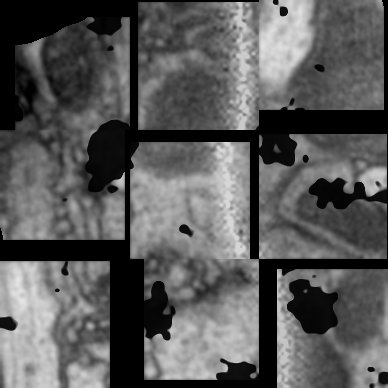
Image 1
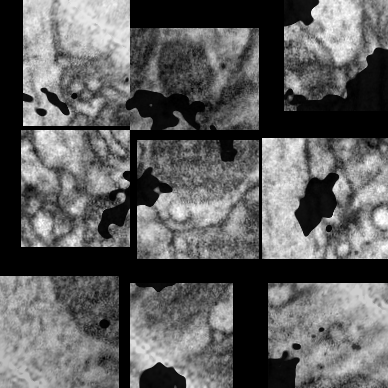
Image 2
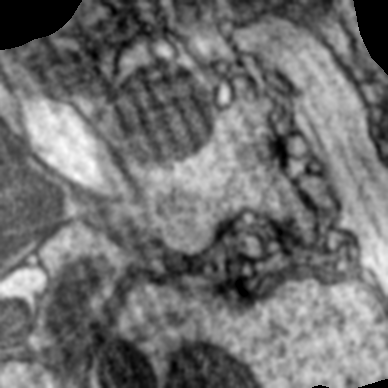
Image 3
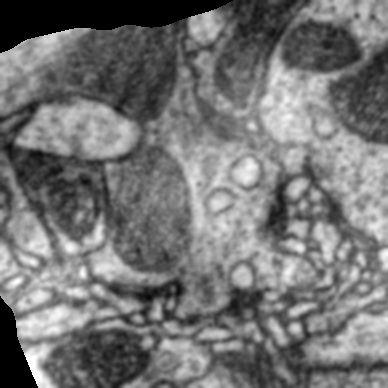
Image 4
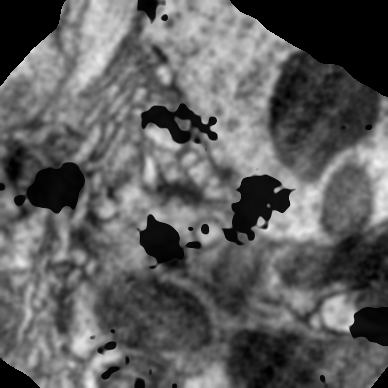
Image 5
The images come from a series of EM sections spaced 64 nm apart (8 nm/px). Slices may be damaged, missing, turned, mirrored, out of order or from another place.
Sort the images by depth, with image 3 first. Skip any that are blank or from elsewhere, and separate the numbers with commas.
3, 2, 1, 4, 5

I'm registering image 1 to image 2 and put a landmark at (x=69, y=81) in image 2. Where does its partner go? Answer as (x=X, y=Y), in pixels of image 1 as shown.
(x=67, y=336)

